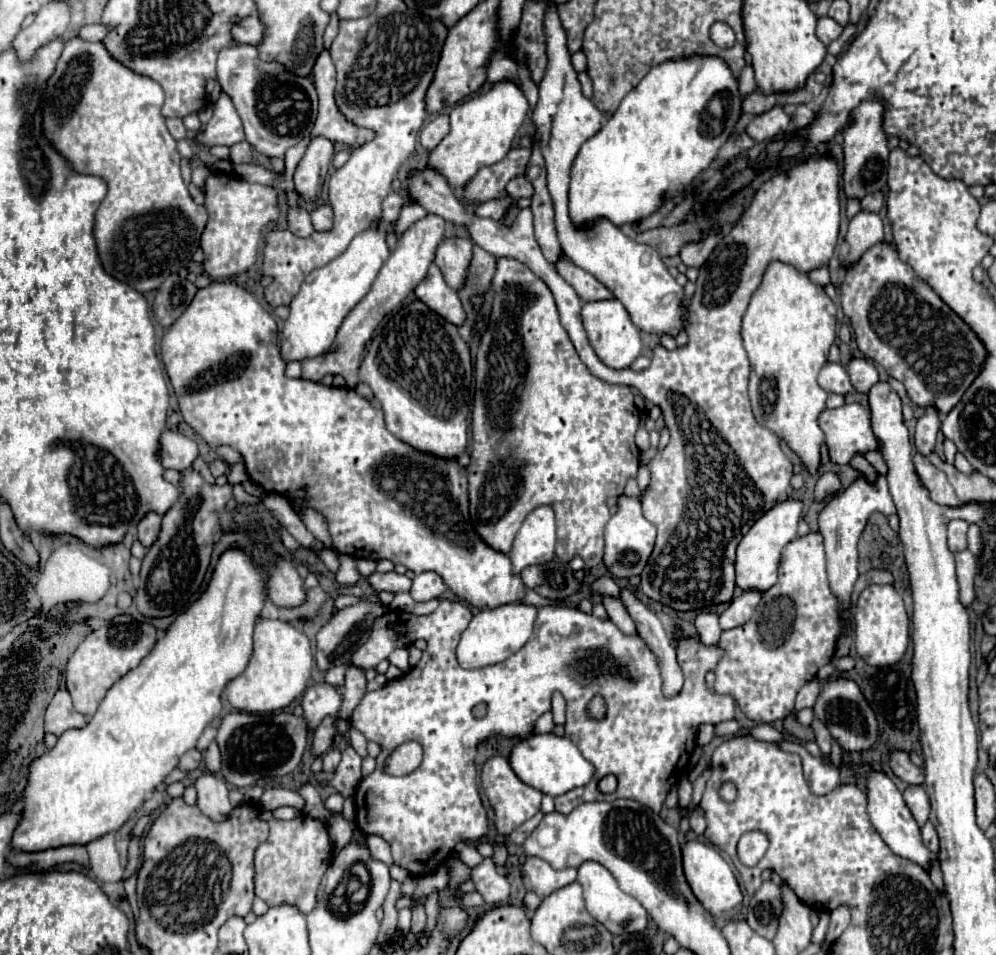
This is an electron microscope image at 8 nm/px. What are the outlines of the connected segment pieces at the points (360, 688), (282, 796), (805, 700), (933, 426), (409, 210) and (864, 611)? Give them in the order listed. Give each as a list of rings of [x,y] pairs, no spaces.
[[[350,666],[346,670],[346,684],[344,684],[344,692],[342,692],[342,708],[338,712],[338,718],[348,720],[354,712],[354,708],[360,704],[362,696],[366,694],[366,678],[364,678],[364,670]]]
[[[266,788],[262,798],[258,800],[258,804],[264,810],[276,810],[280,806],[296,806],[296,808],[304,808],[304,800],[300,794],[292,792],[292,790],[284,790],[284,788]]]
[[[818,680],[806,682],[806,684],[800,688],[798,696],[796,696],[796,706],[794,706],[794,710],[800,712],[802,708],[812,708],[814,702],[816,702],[816,698],[818,698],[818,694],[820,694],[820,682],[818,682]]]
[[[928,406],[924,410],[924,416],[918,418],[916,424],[916,432],[914,432],[914,444],[918,448],[918,452],[922,454],[930,454],[934,450],[936,444],[936,434],[940,430],[940,412],[934,406]]]
[[[410,202],[410,204],[402,210],[402,214],[400,214],[400,220],[398,220],[398,224],[396,224],[396,234],[400,236],[406,228],[410,228],[414,222],[422,220],[426,214],[428,214],[428,212],[426,212],[420,204],[412,204],[412,202]]]
[[[868,586],[860,598],[854,612],[854,644],[860,658],[870,666],[892,666],[902,660],[910,642],[910,620],[902,602],[902,596],[894,586]]]

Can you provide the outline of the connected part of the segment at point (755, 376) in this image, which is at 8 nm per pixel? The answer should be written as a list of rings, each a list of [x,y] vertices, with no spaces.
[[[770,262],[744,314],[742,340],[752,368],[748,394],[756,420],[786,440],[808,470],[816,472],[824,444],[816,420],[828,398],[816,378],[836,340],[836,304],[804,272]]]

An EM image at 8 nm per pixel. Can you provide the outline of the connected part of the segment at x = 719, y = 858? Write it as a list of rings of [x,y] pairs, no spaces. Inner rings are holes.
[[[692,840],[682,848],[682,866],[686,872],[686,882],[690,884],[698,902],[712,914],[712,916],[730,916],[742,905],[742,890],[739,885],[739,872],[735,869],[726,854],[726,850],[719,850],[710,841]]]

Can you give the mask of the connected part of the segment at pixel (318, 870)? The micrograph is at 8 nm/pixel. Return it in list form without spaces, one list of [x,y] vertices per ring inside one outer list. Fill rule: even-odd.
[[[306,814],[294,820],[274,818],[268,824],[270,824],[270,836],[264,844],[256,848],[256,854],[254,854],[256,896],[262,898],[268,906],[288,902],[288,904],[296,904],[302,912],[308,914],[316,904],[318,884],[332,856],[326,824]]]

